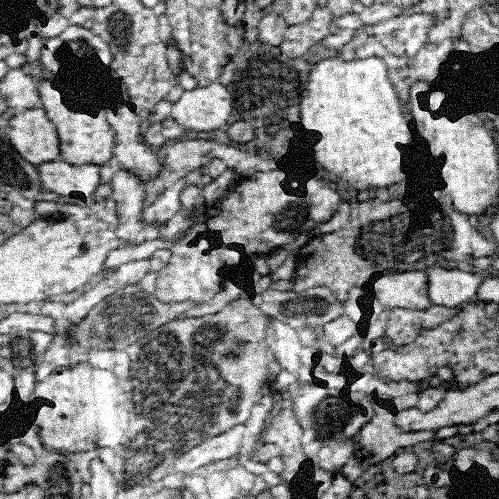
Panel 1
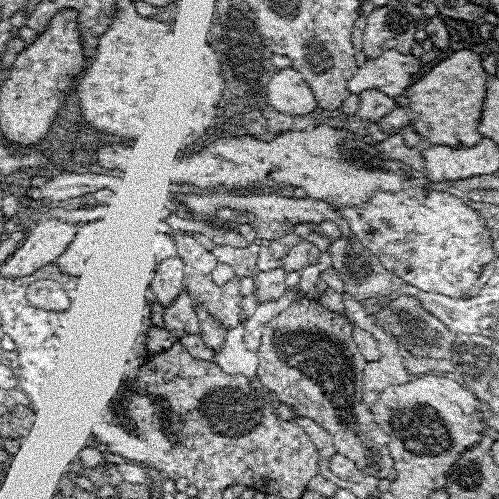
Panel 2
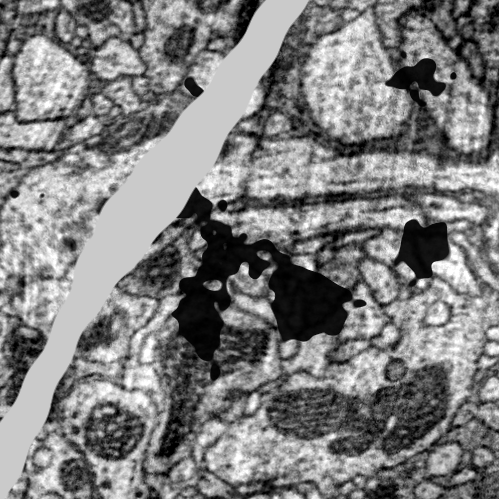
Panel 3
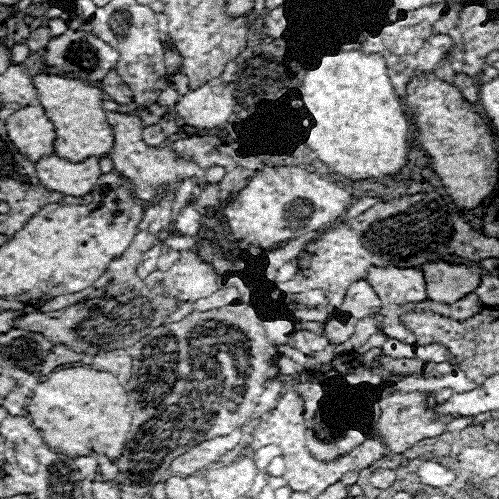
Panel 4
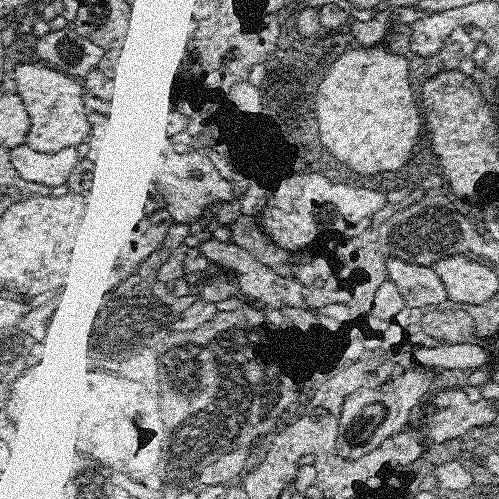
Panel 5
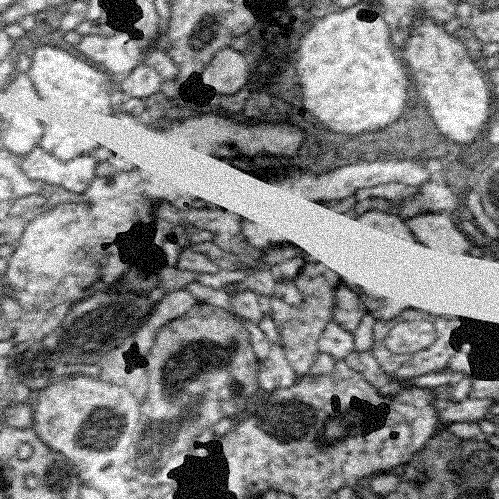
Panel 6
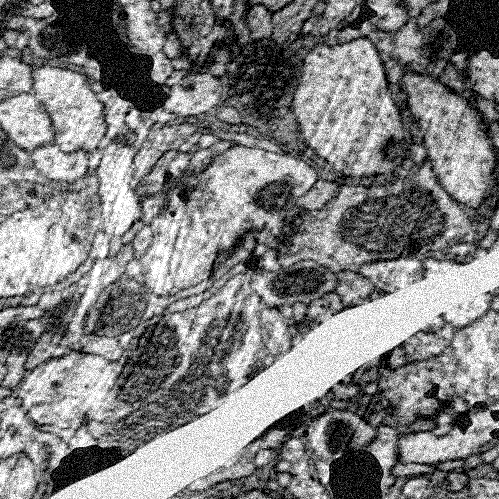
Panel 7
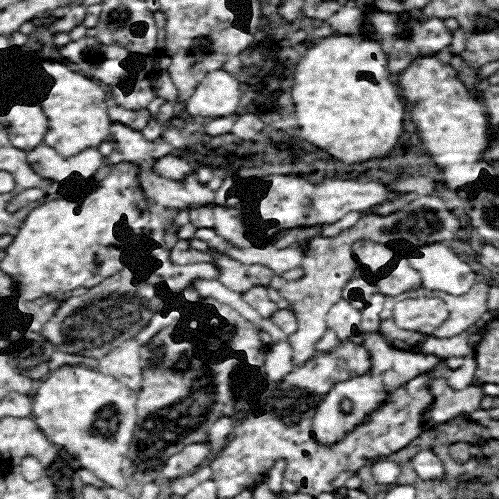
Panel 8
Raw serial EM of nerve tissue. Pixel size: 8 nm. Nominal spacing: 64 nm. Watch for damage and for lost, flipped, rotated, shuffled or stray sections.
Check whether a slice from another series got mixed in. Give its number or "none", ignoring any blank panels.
none

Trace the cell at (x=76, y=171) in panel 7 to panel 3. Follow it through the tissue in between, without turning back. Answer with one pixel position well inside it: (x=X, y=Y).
(x=45, y=135)

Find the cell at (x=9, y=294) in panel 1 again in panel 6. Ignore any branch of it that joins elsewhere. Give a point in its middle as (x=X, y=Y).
(x=77, y=250)

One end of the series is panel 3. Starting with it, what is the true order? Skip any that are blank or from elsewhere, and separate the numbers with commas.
3, 2, 6, 8, 5, 4, 1, 7

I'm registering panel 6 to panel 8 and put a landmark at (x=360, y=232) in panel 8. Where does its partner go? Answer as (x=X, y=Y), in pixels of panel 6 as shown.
(x=366, y=211)

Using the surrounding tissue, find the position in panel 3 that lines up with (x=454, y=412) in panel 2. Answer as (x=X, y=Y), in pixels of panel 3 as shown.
(x=81, y=413)

